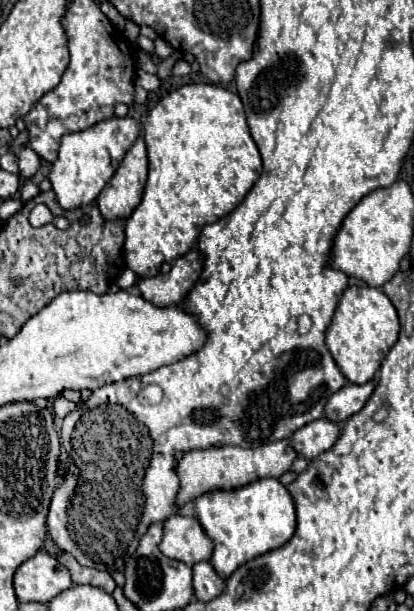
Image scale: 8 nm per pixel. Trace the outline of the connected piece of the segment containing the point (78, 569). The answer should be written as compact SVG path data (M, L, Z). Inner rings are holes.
M58 552L56 558L60 560L60 564L64 564L70 570L74 584L92 584L102 588L104 592L112 592L116 588L116 582L108 572L96 568L82 568L70 552Z

